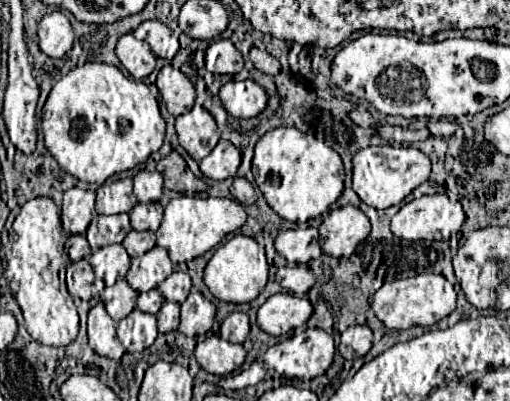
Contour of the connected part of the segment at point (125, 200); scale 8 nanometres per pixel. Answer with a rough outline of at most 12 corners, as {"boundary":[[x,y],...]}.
{"boundary":[[132,179],[102,185],[96,211],[102,215],[130,213],[138,199]]}

